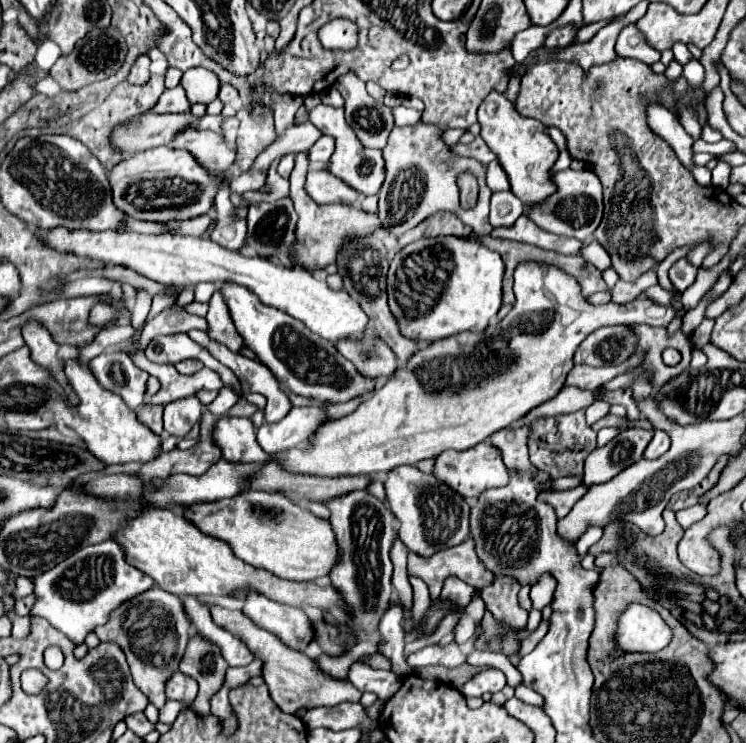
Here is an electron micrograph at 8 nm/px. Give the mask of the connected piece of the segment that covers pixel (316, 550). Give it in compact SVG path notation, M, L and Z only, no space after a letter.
M242 492L234 498L218 502L190 504L182 514L206 536L226 542L234 556L246 564L268 570L284 580L308 582L328 576L334 560L338 560L338 548L330 522L300 510L296 504L278 494Z

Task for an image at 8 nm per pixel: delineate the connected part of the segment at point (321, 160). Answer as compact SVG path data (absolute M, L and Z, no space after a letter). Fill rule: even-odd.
M320 136L316 144L308 150L308 160L318 166L324 166L328 164L332 152L334 152L334 140L330 140L330 136Z

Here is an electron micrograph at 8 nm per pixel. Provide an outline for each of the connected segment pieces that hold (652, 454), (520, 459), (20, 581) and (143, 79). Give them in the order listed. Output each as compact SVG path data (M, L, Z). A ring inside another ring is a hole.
M656 430L656 432L654 432L654 438L650 440L650 444L648 444L648 448L644 450L644 456L642 456L642 458L646 458L646 460L660 458L668 448L670 448L670 438L666 438L664 432Z
M526 426L524 428L502 428L490 436L490 444L500 450L506 468L514 470L528 470L536 474L536 468L528 462L528 448L526 448Z
M16 578L16 586L14 586L14 598L16 600L22 600L26 598L28 594L32 594L32 582L28 578Z
M140 56L134 64L134 68L130 70L128 82L130 84L146 84L150 80L150 58L148 56Z

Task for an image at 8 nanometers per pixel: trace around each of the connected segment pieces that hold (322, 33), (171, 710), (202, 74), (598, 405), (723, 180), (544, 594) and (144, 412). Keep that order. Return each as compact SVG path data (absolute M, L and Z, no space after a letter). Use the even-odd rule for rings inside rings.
M332 20L318 30L318 38L322 40L324 48L350 50L358 42L358 28L348 20Z
M168 700L166 706L159 709L158 722L172 724L182 708L184 708L184 704L178 704L178 702L174 702L174 700Z
M190 68L182 76L182 86L186 88L188 100L192 104L210 104L220 90L220 80L214 72L206 68Z
M598 400L598 402L592 402L588 408L586 408L586 420L588 420L588 424L592 426L594 422L598 422L598 418L602 418L602 416L606 416L608 414L608 404L606 402L602 402L602 400Z
M718 162L718 166L712 170L712 184L718 188L726 188L730 178L730 166L726 162Z
M542 576L542 580L538 580L538 584L534 584L534 588L530 590L532 608L542 610L546 604L550 604L552 594L554 594L554 578L552 576Z
M144 404L142 408L136 410L136 414L150 430L154 430L160 436L162 434L162 410L164 410L164 406L160 406L160 404L158 406L156 404Z

